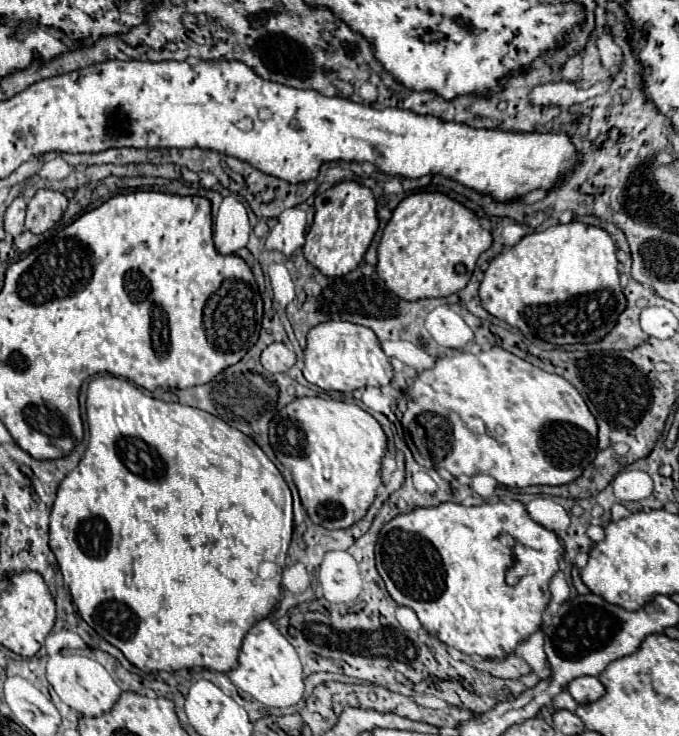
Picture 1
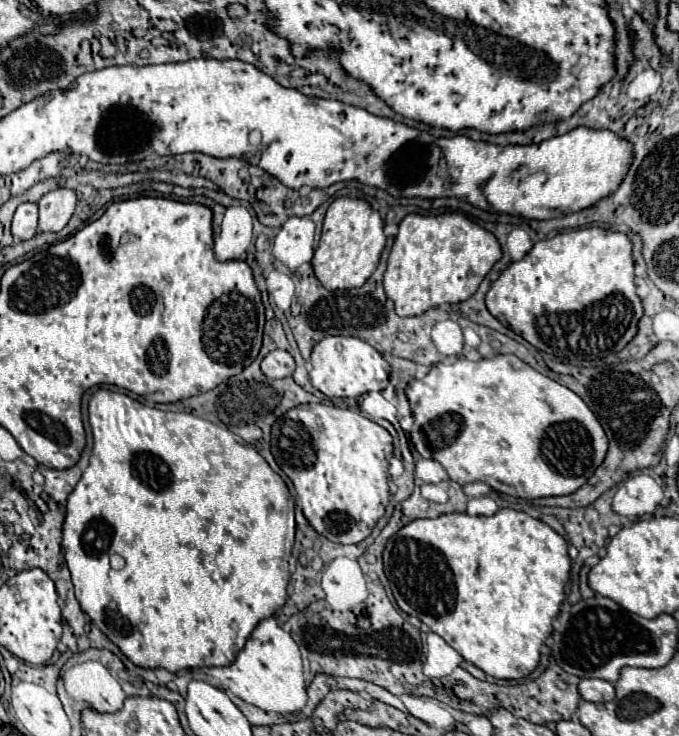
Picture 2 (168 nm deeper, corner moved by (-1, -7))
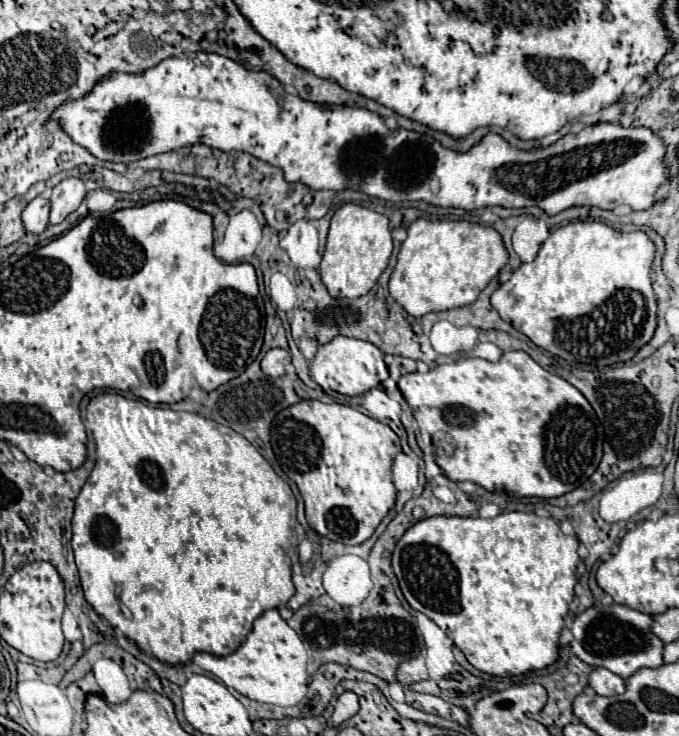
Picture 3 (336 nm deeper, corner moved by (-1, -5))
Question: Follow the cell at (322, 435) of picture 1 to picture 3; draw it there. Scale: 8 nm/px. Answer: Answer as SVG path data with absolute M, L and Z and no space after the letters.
M306 399L290 405L272 421L272 449L282 471L298 485L306 503L306 519L310 527L332 541L358 545L372 537L378 523L396 503L396 487L392 483L392 461L402 451L398 435L384 423L340 403L322 403Z

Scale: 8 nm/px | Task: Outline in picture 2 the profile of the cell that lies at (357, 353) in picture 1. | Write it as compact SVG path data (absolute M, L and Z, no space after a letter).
M324 337L312 349L312 371L310 383L322 391L328 399L332 397L360 397L370 391L382 391L388 387L390 365L386 359L366 341L358 337Z

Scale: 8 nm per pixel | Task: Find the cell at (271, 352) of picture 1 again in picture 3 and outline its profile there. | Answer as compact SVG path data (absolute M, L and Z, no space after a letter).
M270 349L262 357L262 371L268 377L282 377L286 373L286 365L290 363L290 353L284 349Z

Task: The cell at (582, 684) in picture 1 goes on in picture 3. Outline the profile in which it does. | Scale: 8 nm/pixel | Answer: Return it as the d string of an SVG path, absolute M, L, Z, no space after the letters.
M598 667L590 673L590 687L598 693L598 695L616 695L616 693L624 693L626 691L626 685L624 685L624 679L604 667Z

